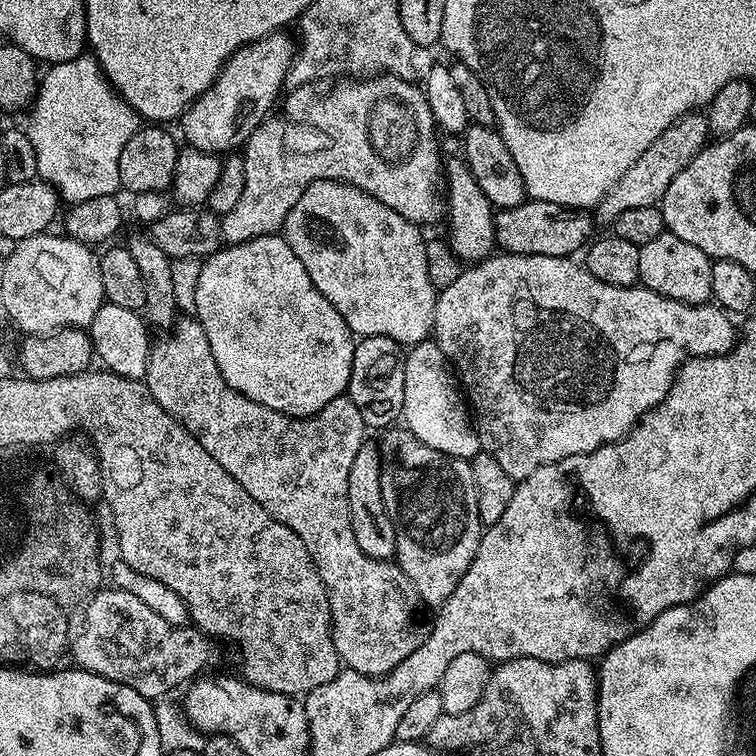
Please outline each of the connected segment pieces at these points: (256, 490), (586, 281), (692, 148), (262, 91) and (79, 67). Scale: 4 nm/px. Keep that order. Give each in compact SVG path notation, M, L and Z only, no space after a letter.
M177 319L170 334L161 336L164 337L153 343L143 378L158 406L165 408L179 424L186 426L186 430L190 430L190 434L194 434L194 438L206 446L206 454L210 454L210 458L214 458L214 462L218 462L226 474L236 479L242 490L246 490L246 494L250 494L250 498L254 498L254 502L258 502L266 514L302 538L326 586L332 615L332 637L341 665L373 678L392 672L402 658L410 658L410 654L418 650L426 635L426 628L420 625L420 595L399 564L392 560L375 560L362 554L354 538L348 509L350 465L354 463L358 450L366 443L366 425L362 414L358 414L358 406L354 406L347 395L342 395L313 416L287 416L278 410L270 410L238 394L238 390L224 381L218 370L218 362L214 362L214 354L210 354L210 341L199 320Z
M504 252L493 254L465 267L452 285L439 289L434 306L432 330L436 344L446 354L463 391L467 393L466 400L470 405L470 415L476 426L481 449L489 452L502 466L502 470L510 474L512 480L519 482L534 474L538 466L553 464L574 454L593 452L604 444L612 444L615 440L627 436L629 430L644 415L666 398L676 372L684 365L685 360L694 356L720 356L732 349L738 339L738 328L737 325L736 328L732 325L732 320L733 317L715 302L707 304L674 302L674 298L666 298L643 286L619 288L610 282L602 282L594 278L594 274L590 274L583 263L566 256L527 256Z
M693 110L686 115L678 117L669 128L662 130L650 146L646 146L646 151L614 182L611 190L604 193L598 205L598 216L604 219L604 222L611 222L622 214L622 210L630 210L634 206L657 206L660 199L666 194L666 186L674 182L678 170L687 166L693 158L700 153L709 139L708 117L699 111Z
M284 30L272 32L266 38L240 48L224 63L220 77L184 111L178 121L179 135L182 140L184 135L183 143L187 147L217 154L232 154L243 149L250 134L254 134L257 126L268 119L285 91L292 57L296 55L296 44L288 34Z
M81 54L78 59L68 59L66 62L49 65L46 70L46 74L44 75L43 73L41 75L37 87L37 95L32 106L32 111L34 110L32 120L30 126L28 126L26 130L30 142L33 143L34 152L37 155L37 177L46 181L48 184L53 185L61 196L61 199L70 204L78 201L86 201L89 198L115 195L121 189L121 174L118 171L118 163L122 156L122 149L142 126L142 118L129 106L128 103L117 95L116 89L113 88L108 79L105 78L104 72L101 70L100 64L97 62L95 56L91 54Z

